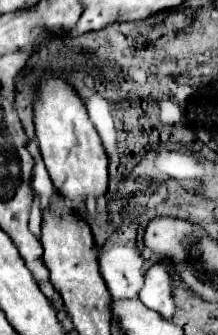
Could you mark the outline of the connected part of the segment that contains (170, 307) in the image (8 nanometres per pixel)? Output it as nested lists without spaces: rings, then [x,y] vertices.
[[[166,262],[152,266],[144,274],[144,286],[138,292],[142,304],[150,310],[158,312],[162,318],[172,318],[174,314],[174,300],[172,300],[172,268]]]

